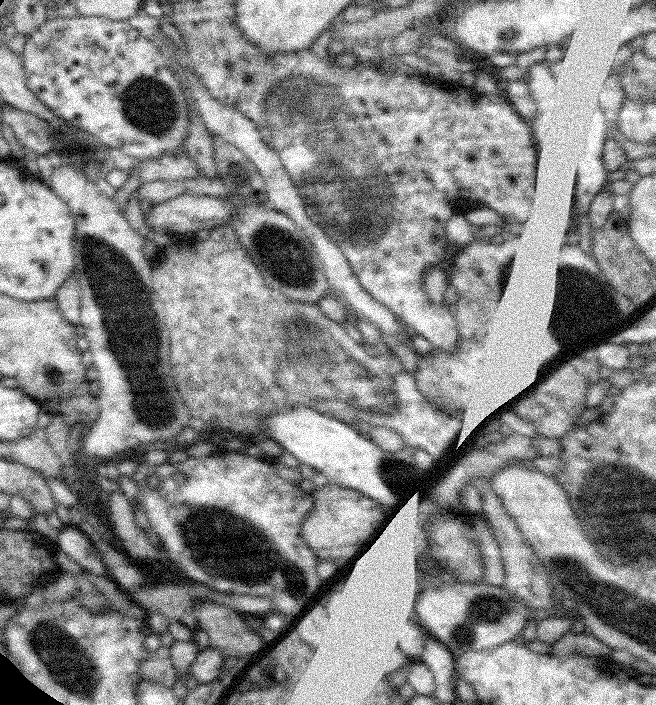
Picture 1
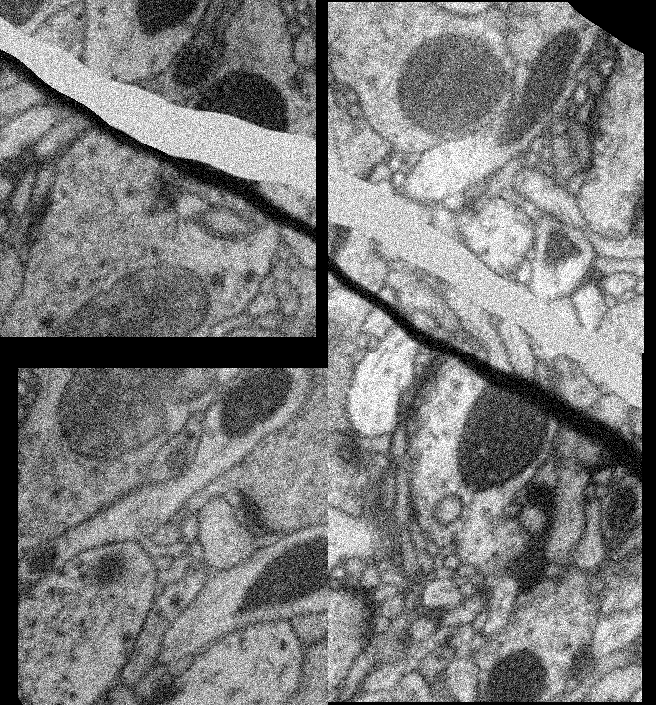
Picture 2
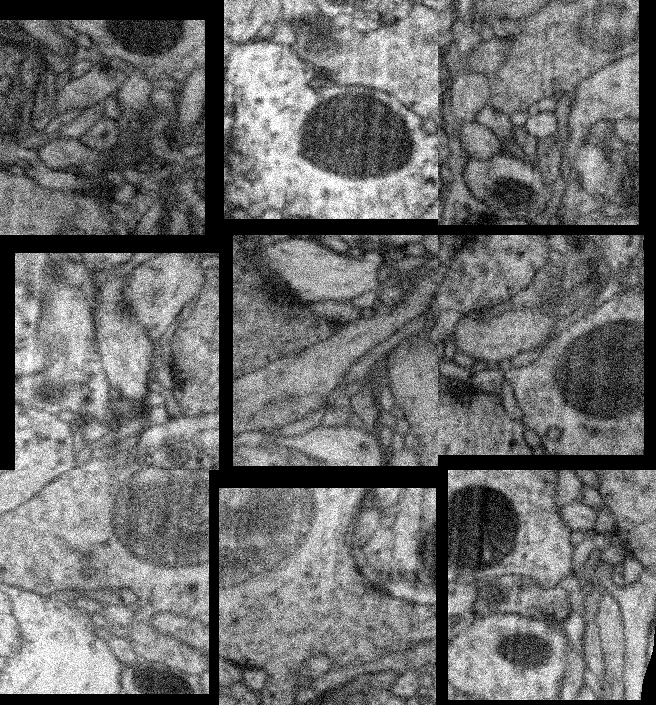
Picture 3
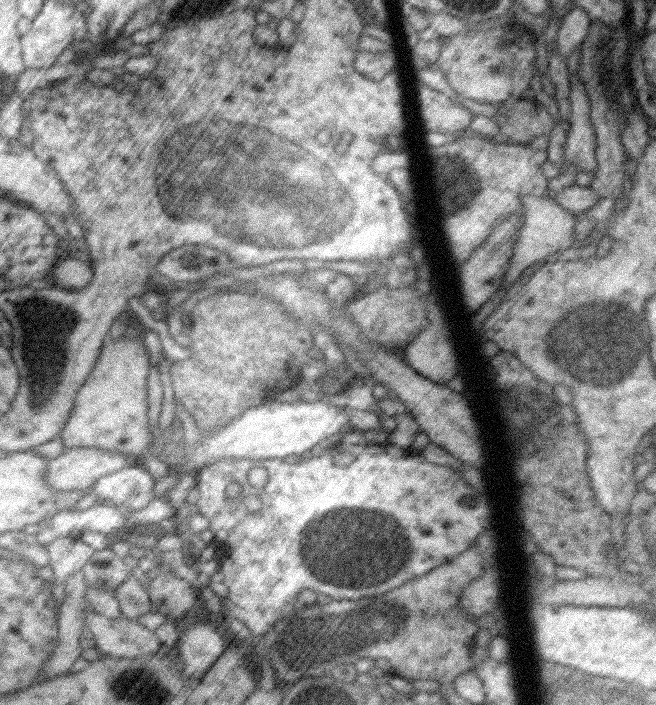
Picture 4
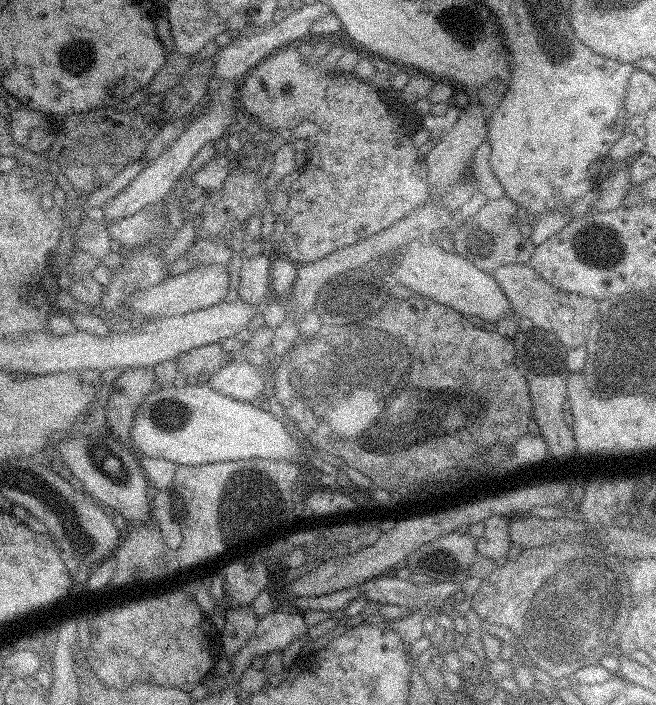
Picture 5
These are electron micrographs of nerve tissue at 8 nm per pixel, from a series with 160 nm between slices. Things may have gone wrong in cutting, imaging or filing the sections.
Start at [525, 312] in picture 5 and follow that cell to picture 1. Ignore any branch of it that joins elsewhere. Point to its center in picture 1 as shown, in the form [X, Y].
[170, 166]

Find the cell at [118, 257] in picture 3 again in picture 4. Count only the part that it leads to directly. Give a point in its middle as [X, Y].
[78, 468]

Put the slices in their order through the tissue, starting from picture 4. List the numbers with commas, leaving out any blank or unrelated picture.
4, 3, 2, 1, 5

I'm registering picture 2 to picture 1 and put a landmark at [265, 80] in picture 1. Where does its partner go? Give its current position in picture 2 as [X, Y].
[74, 448]

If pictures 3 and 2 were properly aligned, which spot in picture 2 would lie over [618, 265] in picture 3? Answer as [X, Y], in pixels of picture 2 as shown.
[539, 138]

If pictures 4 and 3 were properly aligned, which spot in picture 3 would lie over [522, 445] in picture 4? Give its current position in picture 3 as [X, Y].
[562, 268]

